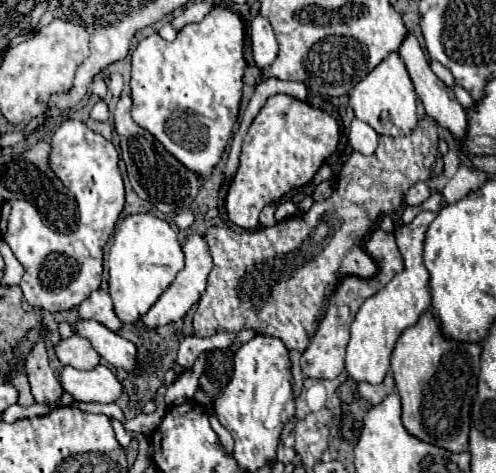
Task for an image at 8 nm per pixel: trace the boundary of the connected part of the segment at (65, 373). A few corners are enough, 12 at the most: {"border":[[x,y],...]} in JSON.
{"border":[[108,366],[60,370],[78,402],[110,404],[122,384]]}

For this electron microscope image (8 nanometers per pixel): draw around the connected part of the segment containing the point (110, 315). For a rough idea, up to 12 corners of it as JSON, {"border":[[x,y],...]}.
{"border":[[94,290],[80,306],[82,320],[96,320],[118,332],[122,322],[114,314],[106,290]]}

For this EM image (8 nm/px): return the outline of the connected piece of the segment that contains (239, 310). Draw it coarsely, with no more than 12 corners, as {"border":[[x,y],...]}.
{"border":[[418,122],[354,152],[332,196],[270,228],[204,234],[194,334],[254,328],[304,352],[362,248],[442,174]]}

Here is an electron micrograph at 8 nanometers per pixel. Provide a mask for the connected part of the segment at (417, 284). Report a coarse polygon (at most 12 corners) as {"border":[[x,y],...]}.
{"border":[[436,212],[394,232],[406,268],[360,306],[344,370],[380,384],[400,334],[430,310],[422,264]]}

